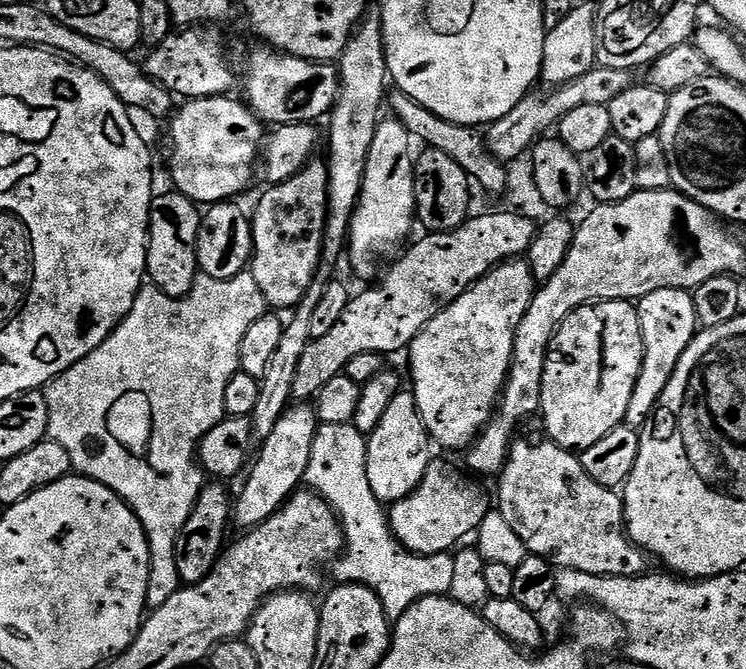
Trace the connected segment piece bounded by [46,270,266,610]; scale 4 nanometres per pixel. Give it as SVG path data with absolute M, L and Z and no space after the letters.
M248 270L239 272L229 280L201 279L183 298L144 299L137 299L135 314L121 320L118 327L105 338L103 345L97 348L93 355L82 358L47 385L46 395L48 398L48 436L54 442L66 446L66 454L70 454L72 467L79 475L89 476L91 480L105 484L111 492L118 493L120 499L126 501L129 508L142 522L148 539L150 566L152 567L148 579L148 608L155 610L158 606L162 606L162 602L166 602L166 598L173 596L182 587L178 578L178 562L174 562L174 554L178 546L178 534L182 530L182 526L186 526L186 518L190 518L190 514L194 510L194 502L206 483L205 473L198 463L200 439L225 419L226 382L230 382L230 378L235 372L240 371L242 338L246 338L246 330L250 330L250 326L254 326L254 322L258 322L258 318L265 315L266 305L262 290L258 290L258 282L254 282L252 273Z

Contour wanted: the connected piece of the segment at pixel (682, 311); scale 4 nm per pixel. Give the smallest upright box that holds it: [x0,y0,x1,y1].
[626,288,698,430]

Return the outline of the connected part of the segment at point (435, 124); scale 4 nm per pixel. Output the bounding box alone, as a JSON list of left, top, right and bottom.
[390,90,508,192]

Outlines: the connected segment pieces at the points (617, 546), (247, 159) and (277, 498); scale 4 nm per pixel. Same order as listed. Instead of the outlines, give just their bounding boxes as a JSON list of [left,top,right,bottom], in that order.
[[498,439,645,576],[171,96,266,206],[234,402,318,529]]

